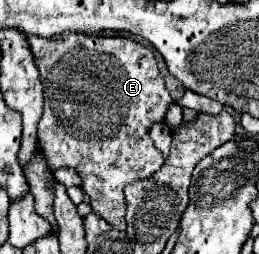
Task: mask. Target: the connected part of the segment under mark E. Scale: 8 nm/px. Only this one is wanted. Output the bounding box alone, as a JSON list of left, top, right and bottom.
[29,33,171,229]

